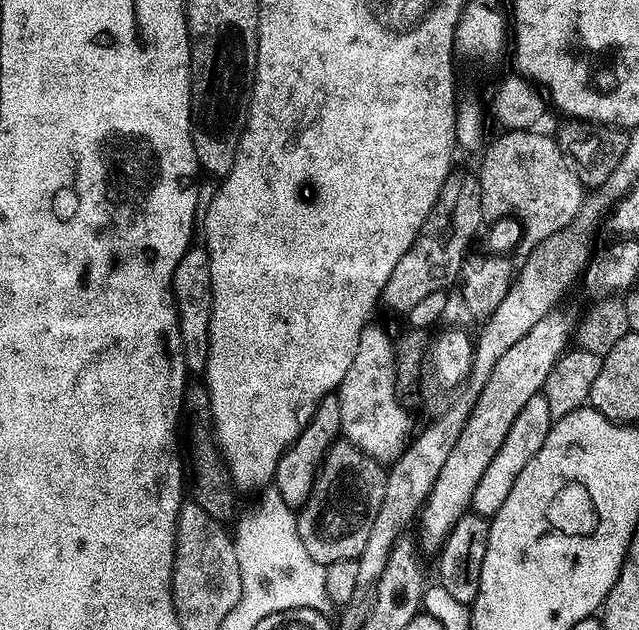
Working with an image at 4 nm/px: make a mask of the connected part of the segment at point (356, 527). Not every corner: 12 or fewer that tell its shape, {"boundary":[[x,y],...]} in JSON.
{"boundary":[[336,441],[296,515],[328,568],[359,557],[387,473]]}

